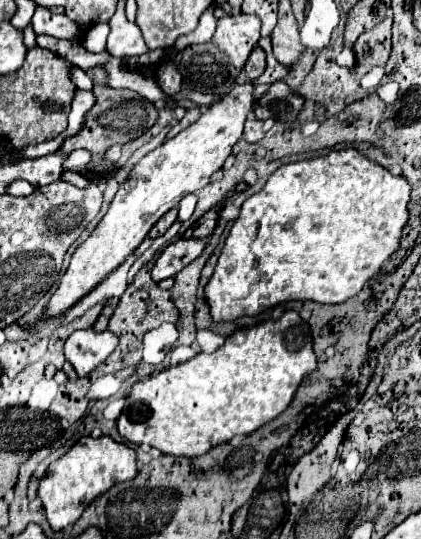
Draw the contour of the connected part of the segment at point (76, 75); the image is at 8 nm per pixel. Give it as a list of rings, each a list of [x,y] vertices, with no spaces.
[[[74,68],[72,70],[72,82],[76,84],[76,88],[78,90],[86,90],[86,92],[90,92],[92,90],[92,78],[84,72],[84,70],[80,70],[80,68]]]

